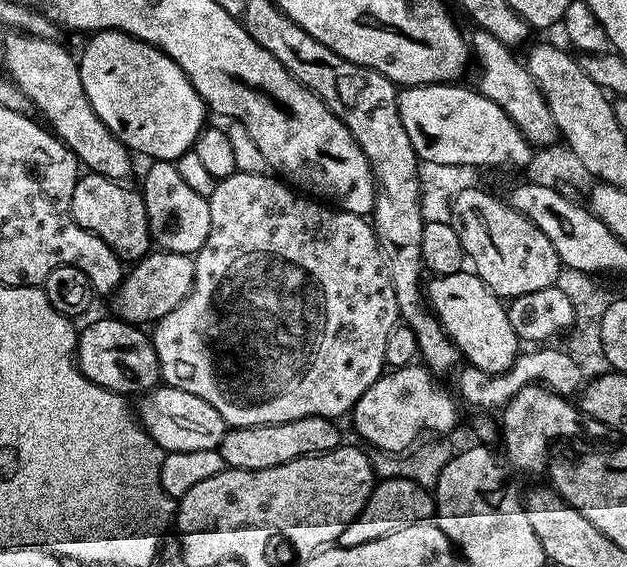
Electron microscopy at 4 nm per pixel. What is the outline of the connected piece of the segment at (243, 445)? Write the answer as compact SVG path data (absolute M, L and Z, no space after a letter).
M301 418L267 426L235 426L227 429L222 441L220 447L222 459L232 470L263 470L264 468L276 468L280 464L288 464L297 458L307 458L310 454L326 454L329 450L335 450L343 441L338 425L337 421L328 418Z

